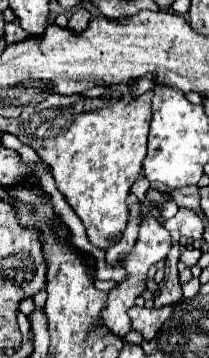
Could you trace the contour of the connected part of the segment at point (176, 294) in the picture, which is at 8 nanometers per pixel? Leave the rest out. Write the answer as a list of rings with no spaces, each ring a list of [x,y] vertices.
[[[179,254],[171,262],[169,262],[169,256],[165,260],[167,262],[167,266],[165,266],[165,278],[159,282],[161,294],[155,298],[155,308],[173,306],[173,304],[177,304],[177,302],[183,300],[179,276],[177,276],[177,260],[179,260]]]

